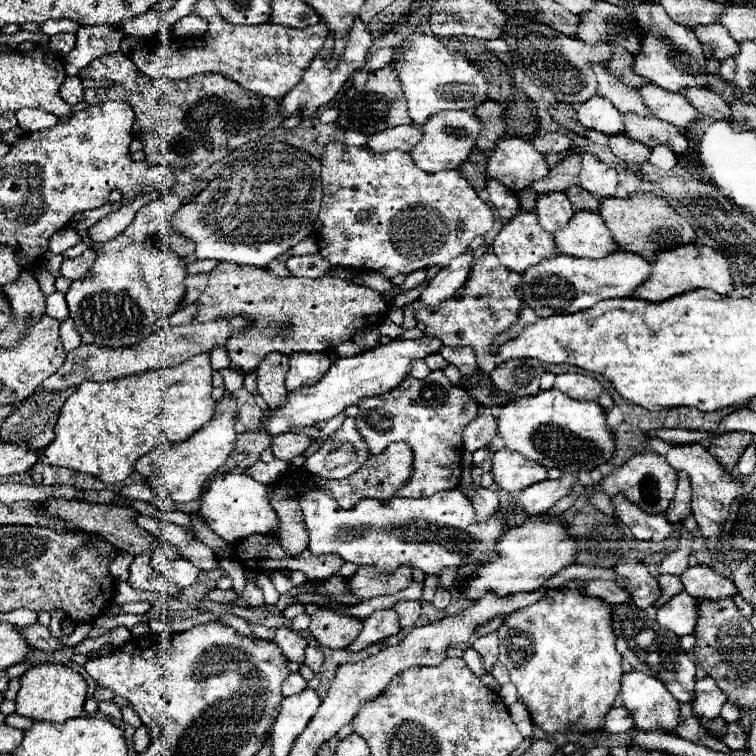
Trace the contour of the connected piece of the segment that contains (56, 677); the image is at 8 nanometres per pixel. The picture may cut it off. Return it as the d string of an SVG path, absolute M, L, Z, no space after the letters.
M46 662L30 666L20 676L20 690L16 694L16 712L32 720L66 722L70 718L78 718L84 714L84 700L86 700L86 680L76 670L64 664Z

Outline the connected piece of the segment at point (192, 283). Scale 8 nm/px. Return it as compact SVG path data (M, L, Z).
M195 274L186 276L184 284L186 284L186 294L184 300L180 302L180 308L186 308L190 304L196 302L196 298L204 292L208 284L209 274Z

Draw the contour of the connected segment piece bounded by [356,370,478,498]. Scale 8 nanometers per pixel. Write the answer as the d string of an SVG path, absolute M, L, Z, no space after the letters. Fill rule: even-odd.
M432 370L424 380L408 376L400 388L384 396L360 400L356 428L372 454L380 454L392 442L408 442L414 450L414 472L408 484L396 492L406 498L426 498L442 490L456 488L460 482L462 432L476 418L478 404L460 386L454 386L442 370Z

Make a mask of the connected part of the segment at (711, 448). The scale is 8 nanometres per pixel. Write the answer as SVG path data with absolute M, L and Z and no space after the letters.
M726 432L710 438L706 442L706 448L722 464L722 468L730 472L736 466L742 452L746 450L746 446L750 444L750 440L752 436L746 432Z

